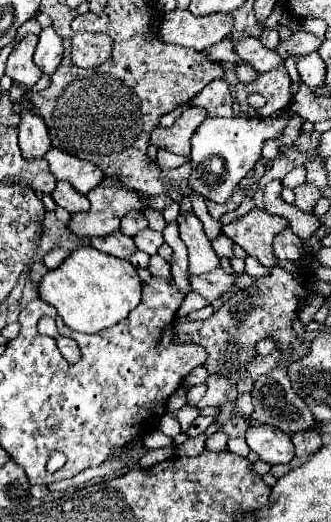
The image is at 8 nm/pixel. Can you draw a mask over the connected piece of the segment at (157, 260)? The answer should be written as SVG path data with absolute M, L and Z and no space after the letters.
M154 254L154 256L150 258L148 270L150 270L150 274L154 274L154 276L162 276L162 278L172 276L172 274L170 274L170 264L168 264L164 258L160 258L158 254Z

